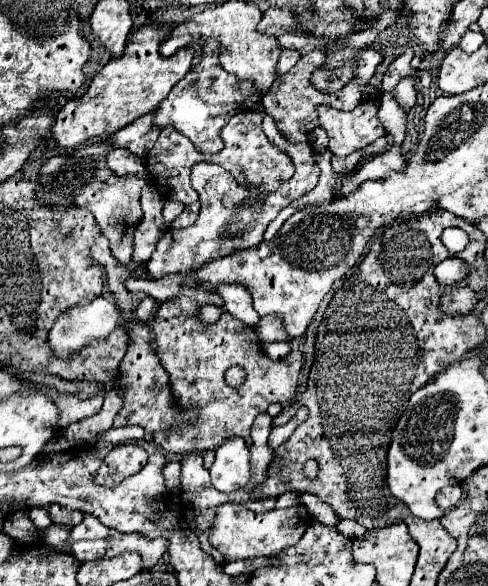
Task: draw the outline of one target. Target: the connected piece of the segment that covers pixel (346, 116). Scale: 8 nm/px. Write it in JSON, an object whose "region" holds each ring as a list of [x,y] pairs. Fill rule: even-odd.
{"region":[[[378,100],[368,102],[368,104],[358,104],[352,112],[340,112],[330,106],[318,106],[318,110],[316,110],[318,112],[318,126],[322,126],[326,130],[328,138],[330,138],[328,148],[334,156],[348,156],[354,150],[360,150],[360,148],[368,146],[372,140],[386,134],[384,126],[378,120],[378,106],[380,106]]]}

